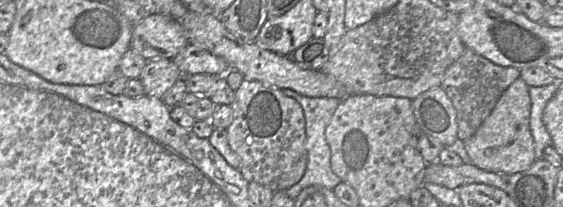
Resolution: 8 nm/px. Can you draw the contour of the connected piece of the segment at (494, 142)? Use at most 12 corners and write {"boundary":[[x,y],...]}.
{"boundary":[[519,77],[464,140],[471,164],[505,174],[536,160]]}

